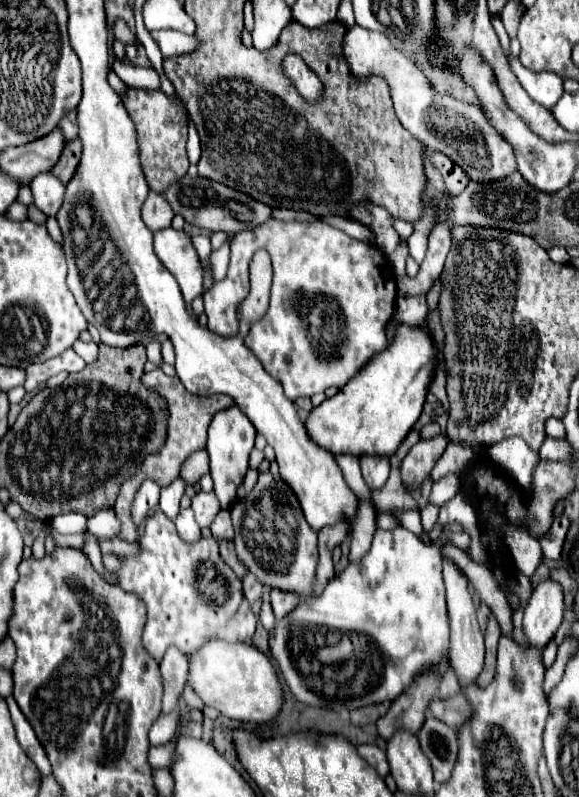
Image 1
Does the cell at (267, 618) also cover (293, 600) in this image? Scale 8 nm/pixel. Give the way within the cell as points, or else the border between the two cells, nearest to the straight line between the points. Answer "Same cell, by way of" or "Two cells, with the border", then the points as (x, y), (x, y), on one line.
Two cells, with the border (268, 598), (270, 600), (270, 604), (272, 605), (276, 620)

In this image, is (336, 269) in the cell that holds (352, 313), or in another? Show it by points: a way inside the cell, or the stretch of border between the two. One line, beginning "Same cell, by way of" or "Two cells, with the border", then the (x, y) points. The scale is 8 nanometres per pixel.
Same cell, by way of (355, 290)

